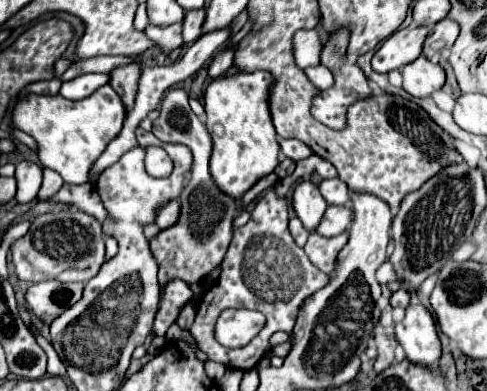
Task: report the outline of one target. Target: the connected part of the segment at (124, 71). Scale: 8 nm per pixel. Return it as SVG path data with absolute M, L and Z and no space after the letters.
M127 63L123 67L115 67L115 71L109 73L109 77L111 77L109 85L121 95L127 111L133 109L133 101L135 101L135 93L137 93L137 81L139 81L139 69L143 69L141 63Z

